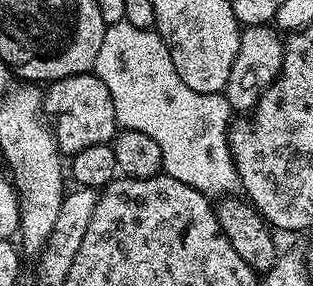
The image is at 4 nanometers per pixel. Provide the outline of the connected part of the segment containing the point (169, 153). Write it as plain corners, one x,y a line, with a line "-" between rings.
124,20
109,23
100,44
100,52
96,56
93,73
98,75
112,96
117,125
127,130
144,132
144,136
152,136
152,140
160,144
162,169
168,177
180,180
210,196
230,196
234,189
239,189
236,158
235,155
230,155
230,142
226,139
232,111
225,93
205,94
188,88
188,84
180,80
180,72
176,72
176,64
172,64
170,49
161,34
154,30
141,30

